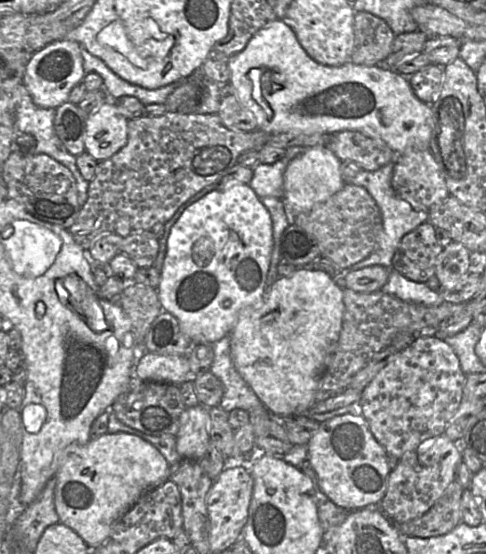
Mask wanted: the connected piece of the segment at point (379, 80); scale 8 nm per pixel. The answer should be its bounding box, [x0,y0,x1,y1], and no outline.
[228,19,433,155]

